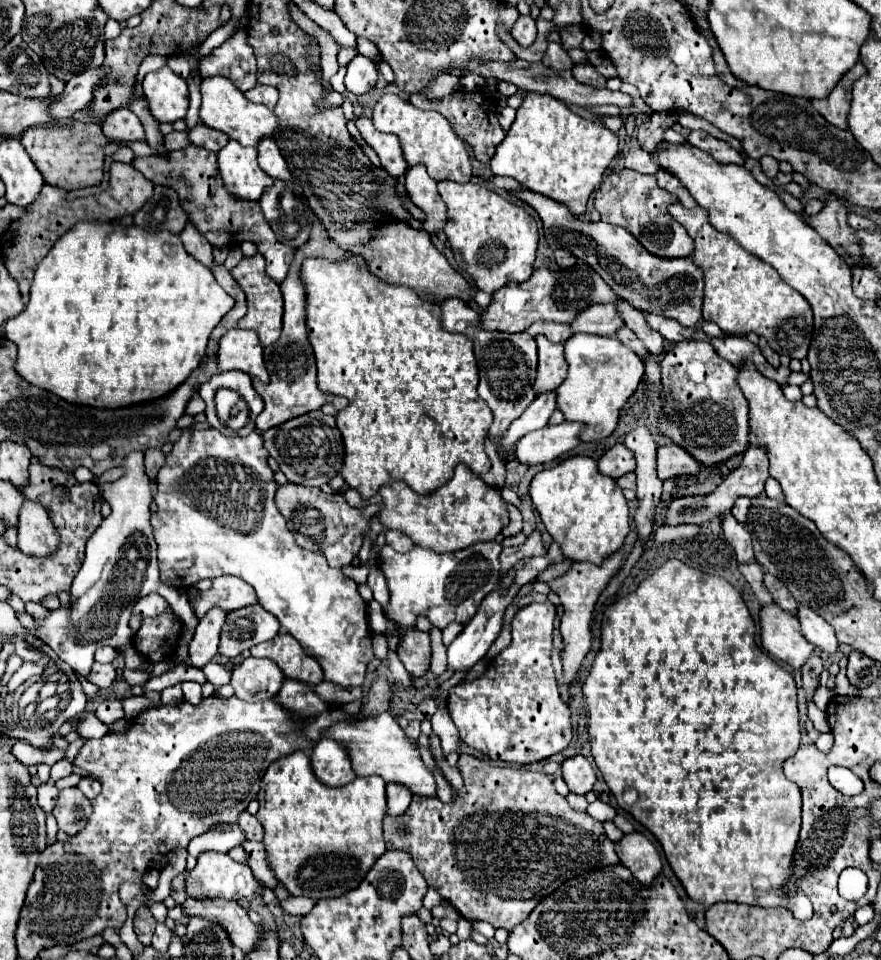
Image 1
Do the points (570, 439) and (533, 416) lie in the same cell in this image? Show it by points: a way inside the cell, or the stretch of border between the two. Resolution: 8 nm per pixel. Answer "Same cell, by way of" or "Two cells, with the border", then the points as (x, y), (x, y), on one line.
Two cells, with the border (514, 449), (517, 445), (517, 442), (522, 437), (525, 437), (525, 434), (533, 433), (535, 430), (540, 430), (542, 427), (548, 425)

